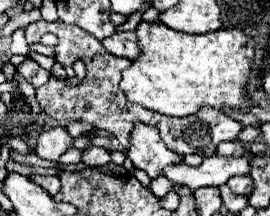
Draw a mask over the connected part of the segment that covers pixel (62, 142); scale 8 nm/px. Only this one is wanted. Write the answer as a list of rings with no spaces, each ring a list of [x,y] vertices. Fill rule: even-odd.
[[[55,127],[49,131],[43,131],[35,143],[35,153],[41,159],[47,161],[57,161],[59,155],[63,155],[73,143],[73,137],[63,129],[63,127]]]

